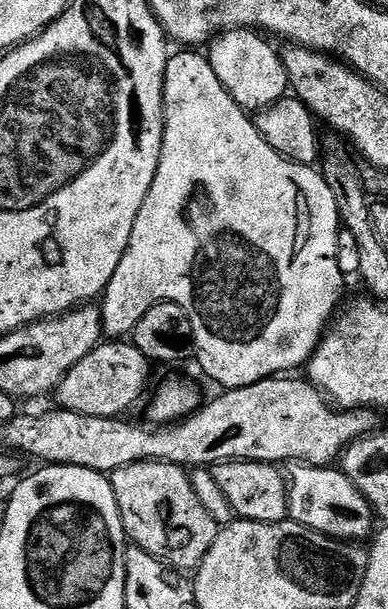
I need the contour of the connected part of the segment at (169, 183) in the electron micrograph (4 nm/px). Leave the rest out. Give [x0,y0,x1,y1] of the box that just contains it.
[100,49,346,389]

